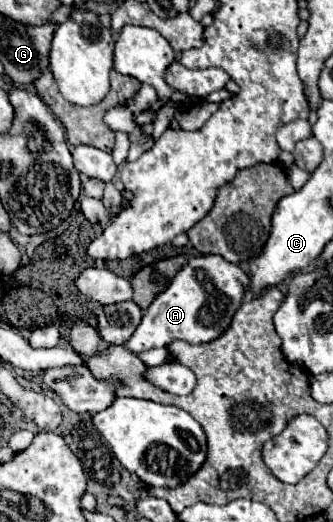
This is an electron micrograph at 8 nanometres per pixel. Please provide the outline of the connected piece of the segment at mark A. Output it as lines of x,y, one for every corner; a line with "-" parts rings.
222,255
192,257
188,265
178,271
170,287
154,299
148,311
144,311
138,329
124,347
132,353
142,353
158,347
168,347
176,339
192,345
214,341
224,333
236,309
242,305
246,285
246,273
238,265
226,261

